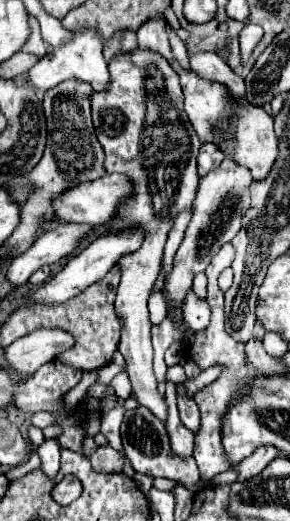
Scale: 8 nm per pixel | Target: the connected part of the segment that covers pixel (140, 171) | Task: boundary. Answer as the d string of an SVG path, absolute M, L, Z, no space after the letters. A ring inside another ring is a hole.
M137 48L131 54L117 54L109 62L111 82L103 92L93 92L91 110L97 140L105 150L105 172L123 172L133 184L133 194L117 208L117 214L105 224L103 234L121 232L125 228L141 228L145 240L139 250L127 254L117 262L121 268L121 282L115 298L115 312L121 322L119 352L127 362L127 374L133 384L137 400L147 406L157 418L165 422L165 400L157 392L157 380L153 374L153 346L151 346L151 320L147 310L147 298L161 270L161 256L167 236L175 224L179 212L189 210L197 194L197 152L199 136L191 122L181 112L183 92L179 76L167 64L167 60L155 52ZM155 112L155 128L147 128L145 118Z

